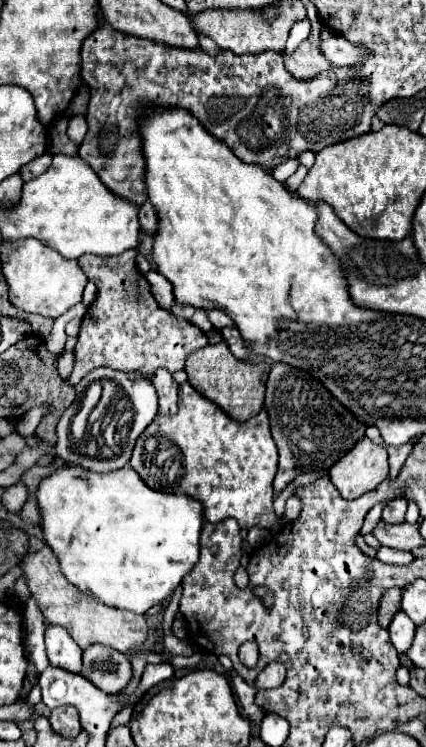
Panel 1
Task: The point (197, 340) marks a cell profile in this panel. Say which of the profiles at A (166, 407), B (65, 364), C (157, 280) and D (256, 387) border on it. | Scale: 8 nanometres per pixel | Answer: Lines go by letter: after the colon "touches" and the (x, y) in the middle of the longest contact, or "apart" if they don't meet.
A: touches (161, 367)
B: touches (73, 358)
C: touches (153, 296)
D: touches (193, 352)

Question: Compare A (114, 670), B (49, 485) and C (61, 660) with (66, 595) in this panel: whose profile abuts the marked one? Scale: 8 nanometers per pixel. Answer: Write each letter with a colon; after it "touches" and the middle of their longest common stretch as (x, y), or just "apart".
A: touches (108, 646)
B: touches (85, 592)
C: touches (67, 633)

